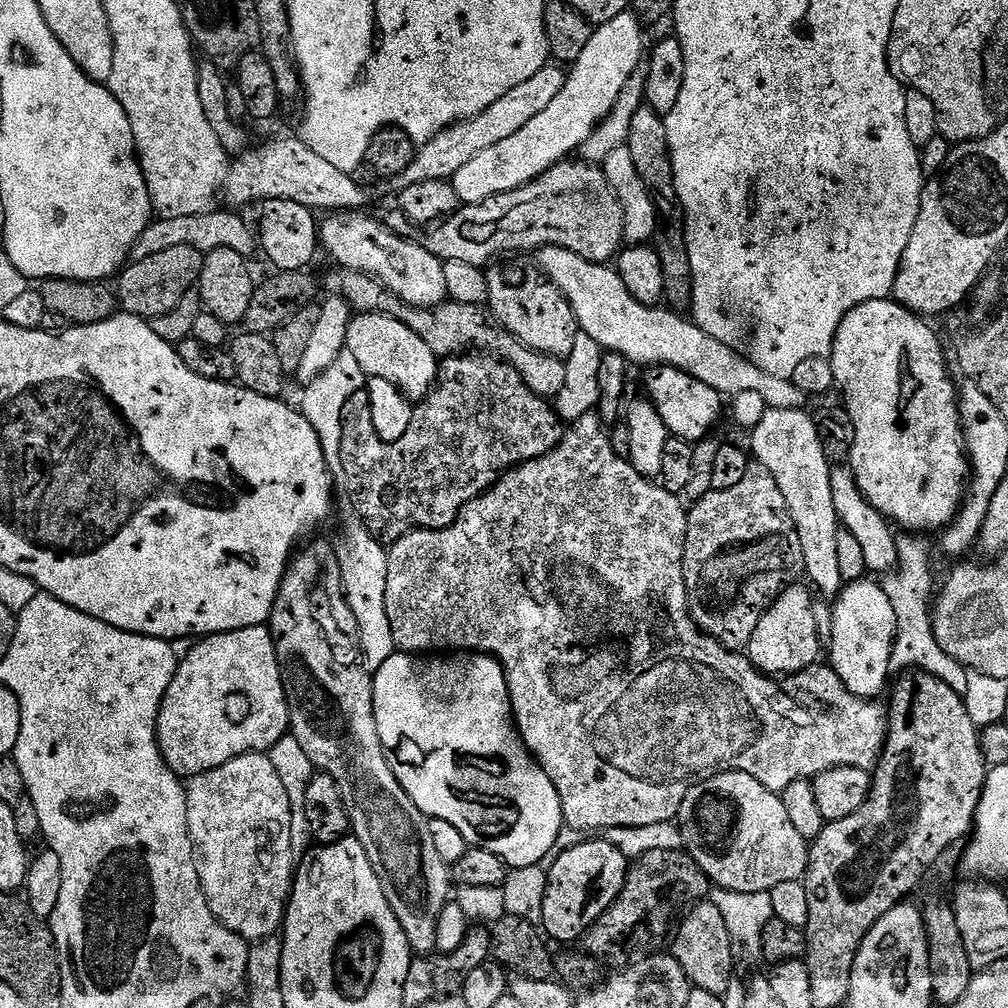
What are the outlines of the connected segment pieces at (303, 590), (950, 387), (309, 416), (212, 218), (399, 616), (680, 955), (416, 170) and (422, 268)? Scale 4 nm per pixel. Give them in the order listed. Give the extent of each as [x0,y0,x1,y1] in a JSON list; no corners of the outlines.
[[270,544,454,957],[831,299,970,532],[298,351,366,485],[131,211,258,260],[386,412,888,834],[670,902,734,997],[390,62,565,190],[318,211,449,308]]

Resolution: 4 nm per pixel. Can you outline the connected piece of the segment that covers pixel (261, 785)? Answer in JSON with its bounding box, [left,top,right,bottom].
[187,752,297,940]

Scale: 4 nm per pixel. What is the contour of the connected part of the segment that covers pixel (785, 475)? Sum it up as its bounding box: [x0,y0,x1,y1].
[750,408,845,597]

